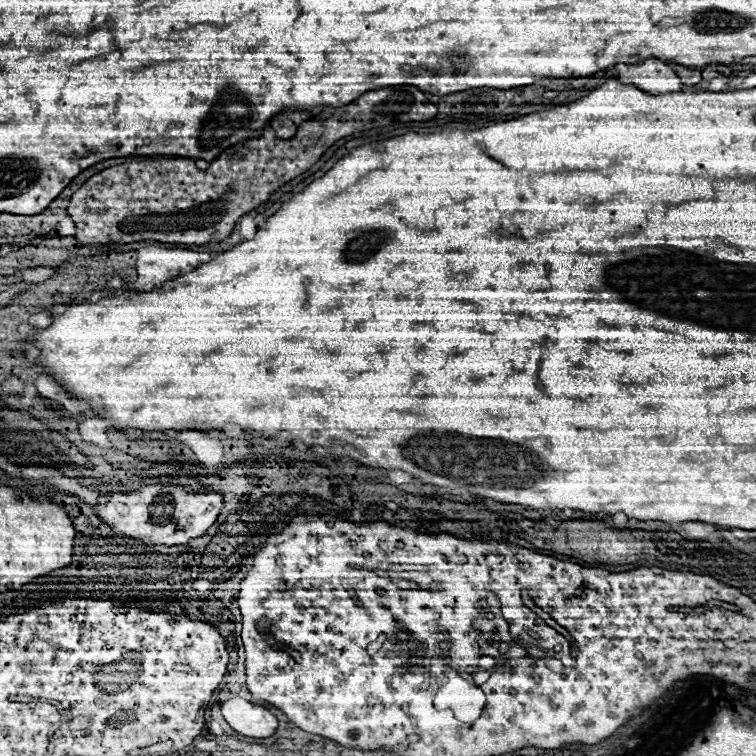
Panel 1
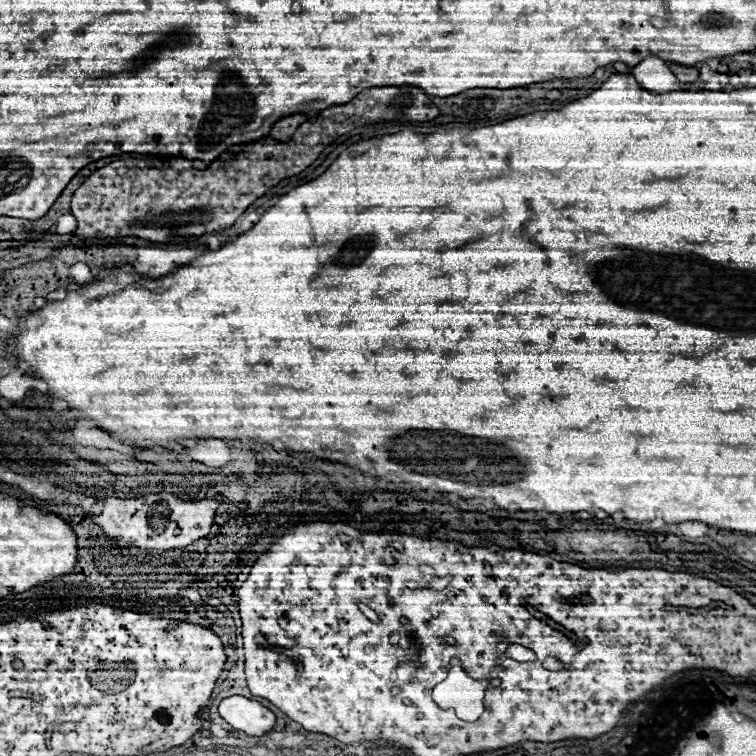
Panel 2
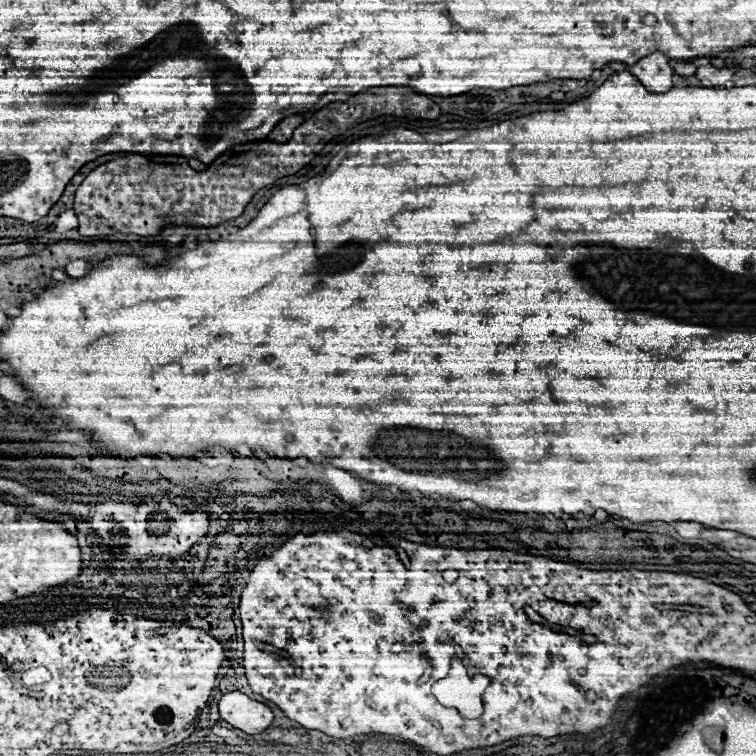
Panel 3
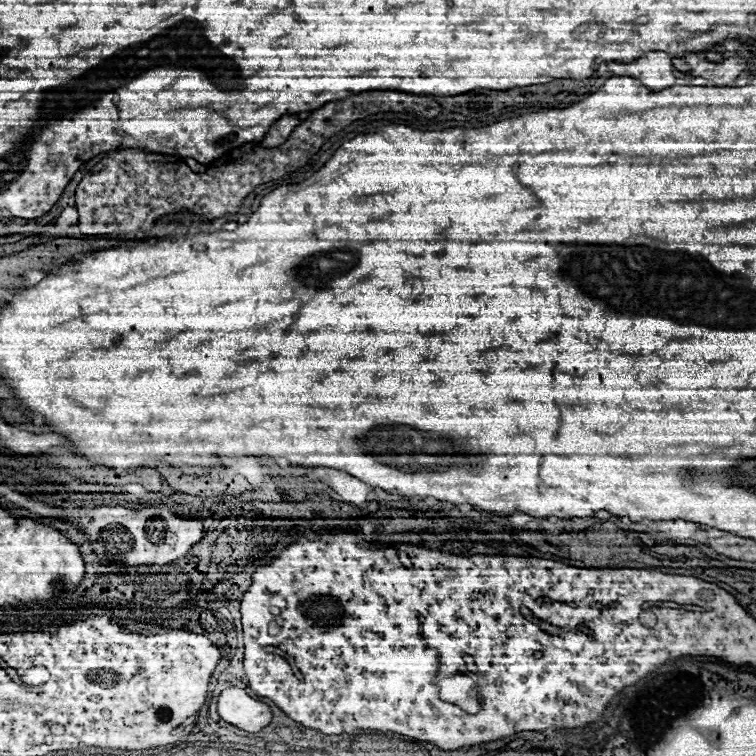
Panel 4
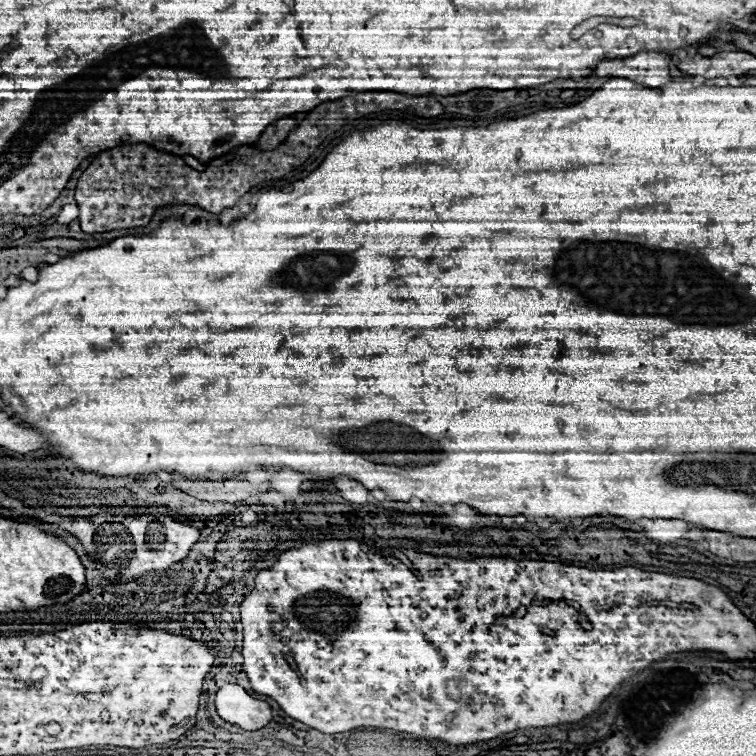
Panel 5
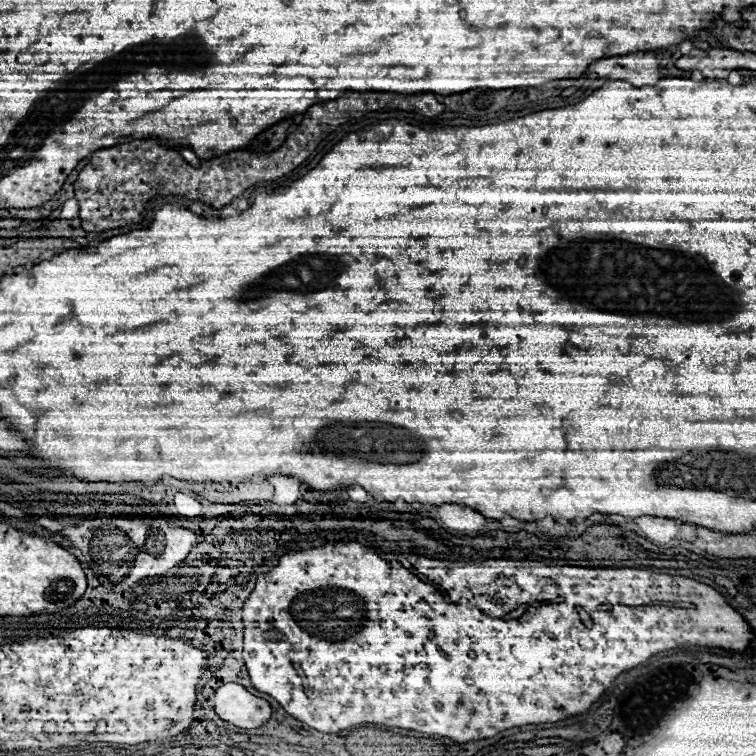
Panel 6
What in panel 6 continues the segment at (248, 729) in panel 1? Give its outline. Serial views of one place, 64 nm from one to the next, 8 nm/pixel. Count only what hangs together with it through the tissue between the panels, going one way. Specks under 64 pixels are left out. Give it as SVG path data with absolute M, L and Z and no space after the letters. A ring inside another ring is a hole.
M236 682L222 684L216 690L214 712L238 728L260 728L270 720L270 704L262 698L250 694L244 686Z

